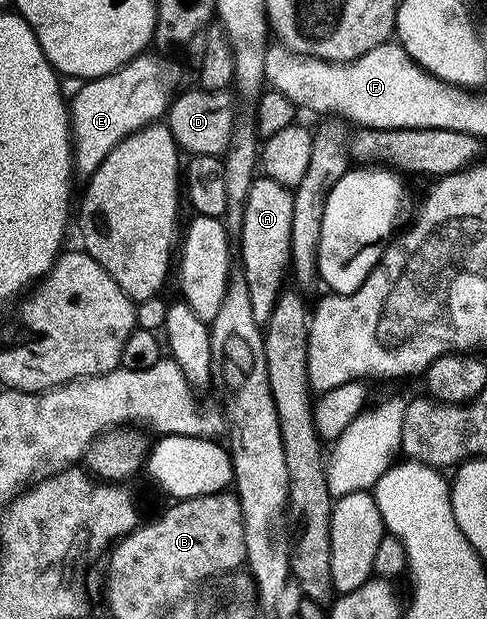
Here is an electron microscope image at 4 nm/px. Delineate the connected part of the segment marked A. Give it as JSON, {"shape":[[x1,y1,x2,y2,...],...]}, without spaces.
{"shape":[[259,176,252,181,251,191,243,205,243,227,237,240,237,254,243,257,241,269,245,276,245,284,249,288,249,304,253,304,256,318,266,320,284,289,283,277,289,274,291,264,291,233,293,232,293,193,288,187,277,184,277,180]]}

